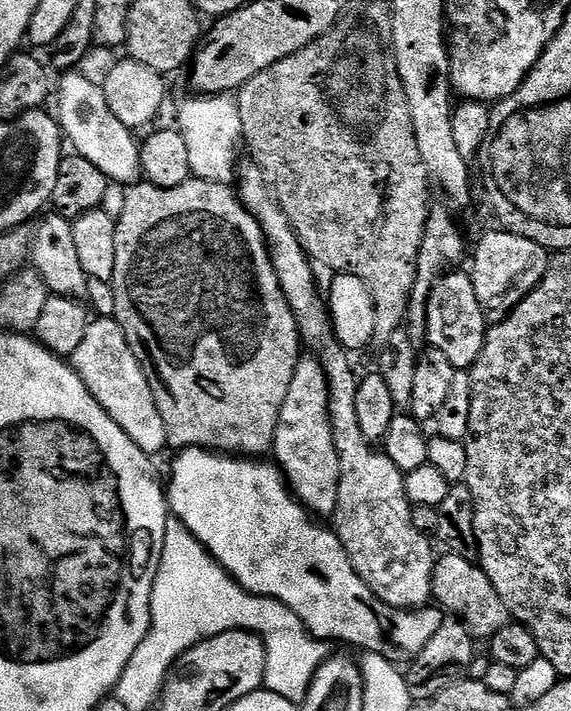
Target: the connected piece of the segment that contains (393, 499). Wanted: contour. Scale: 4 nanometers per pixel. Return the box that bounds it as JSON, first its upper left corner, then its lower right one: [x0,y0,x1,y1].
[238,162,433,610]

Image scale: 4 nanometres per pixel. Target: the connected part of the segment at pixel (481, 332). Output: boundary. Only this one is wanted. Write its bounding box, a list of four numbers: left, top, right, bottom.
[427,270,489,370]

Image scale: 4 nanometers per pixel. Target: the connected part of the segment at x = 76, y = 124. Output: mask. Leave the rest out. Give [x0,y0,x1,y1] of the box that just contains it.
[58,70,141,186]

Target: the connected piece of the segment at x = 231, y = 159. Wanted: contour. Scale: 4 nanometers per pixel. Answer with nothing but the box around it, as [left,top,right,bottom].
[178,94,242,185]

